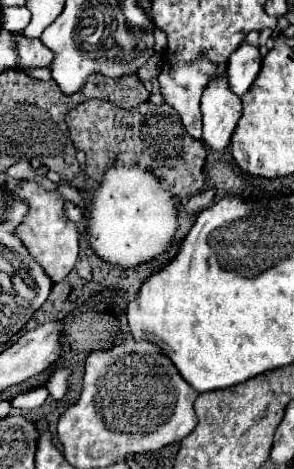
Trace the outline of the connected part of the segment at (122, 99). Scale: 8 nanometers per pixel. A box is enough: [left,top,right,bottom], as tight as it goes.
[73,74,149,108]

